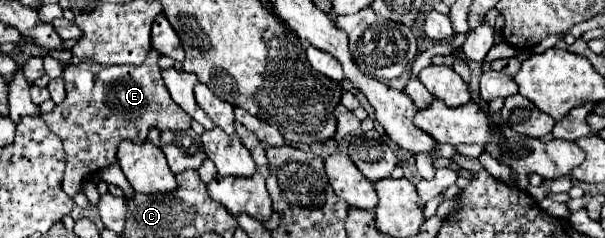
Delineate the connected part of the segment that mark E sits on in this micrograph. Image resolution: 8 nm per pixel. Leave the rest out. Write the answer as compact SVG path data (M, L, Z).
M155 49L149 51L145 63L139 67L107 67L85 61L81 65L69 65L63 79L67 97L63 103L55 105L51 113L45 113L43 121L63 141L67 153L63 191L69 195L77 195L85 179L115 163L115 151L123 139L145 141L151 127L189 129L191 125L191 117L169 97L169 91L163 85L159 55Z

